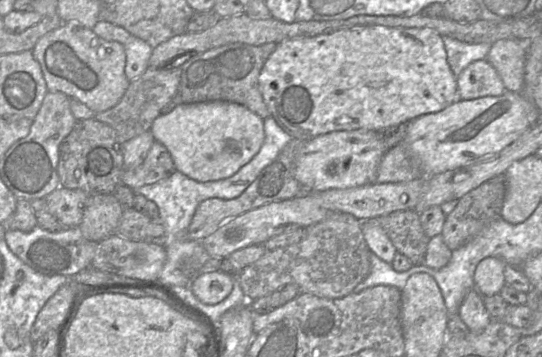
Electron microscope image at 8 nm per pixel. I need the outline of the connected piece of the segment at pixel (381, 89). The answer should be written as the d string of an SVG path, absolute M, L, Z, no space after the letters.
M355 25L313 37L283 40L265 62L259 88L273 118L292 137L301 139L362 128L387 136L396 126L439 112L457 100L456 79L447 63L442 36L431 28Z

